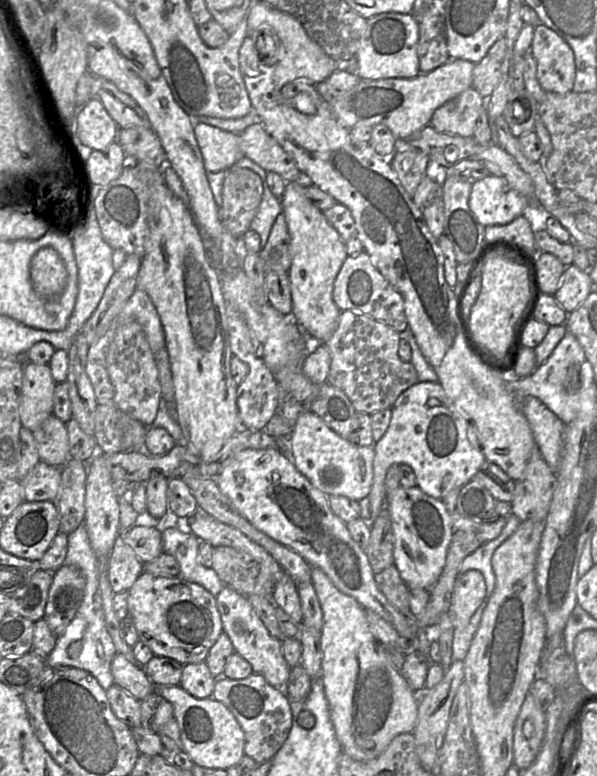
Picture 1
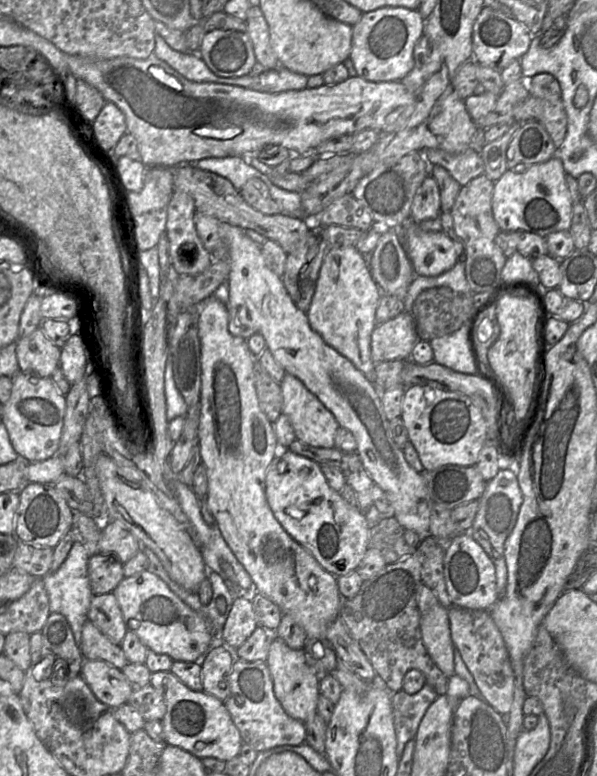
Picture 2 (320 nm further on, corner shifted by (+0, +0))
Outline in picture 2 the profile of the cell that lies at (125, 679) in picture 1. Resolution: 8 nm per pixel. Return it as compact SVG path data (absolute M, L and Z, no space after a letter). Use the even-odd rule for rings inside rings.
M89 620L82 628L80 650L85 660L104 661L120 670L128 663L121 647L102 634Z

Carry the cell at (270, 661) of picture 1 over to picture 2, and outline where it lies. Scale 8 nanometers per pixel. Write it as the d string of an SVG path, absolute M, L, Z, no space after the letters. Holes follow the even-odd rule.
M273 635L266 659L273 681L274 694L284 711L292 718L305 723L317 713L321 675L307 663L303 650L291 649L279 637Z

